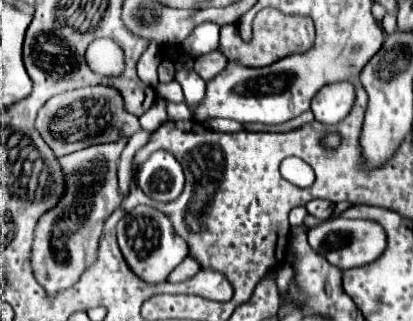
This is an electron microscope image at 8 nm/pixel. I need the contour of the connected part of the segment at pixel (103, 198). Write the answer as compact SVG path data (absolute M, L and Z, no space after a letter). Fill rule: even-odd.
M121 137L113 143L91 145L59 157L65 175L65 191L59 203L39 217L31 249L33 275L47 293L59 293L75 285L81 273L97 259L103 223L123 201L117 185L117 163L127 141L129 137Z

